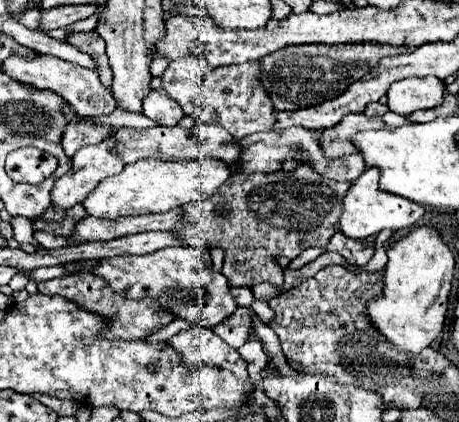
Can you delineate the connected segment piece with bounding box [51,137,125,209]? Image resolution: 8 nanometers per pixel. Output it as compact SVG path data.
M107 137L103 139L101 143L97 145L87 145L87 147L81 147L75 155L73 155L73 167L67 175L63 175L53 191L51 191L51 201L55 207L63 207L63 209L71 209L75 203L81 203L105 177L111 177L111 175L117 175L123 171L125 163L119 155L113 153L113 149L117 147L117 141L113 137Z

